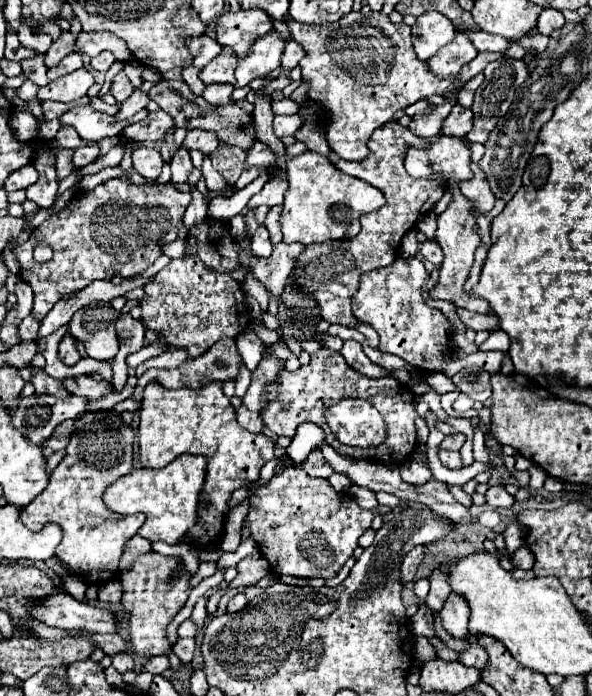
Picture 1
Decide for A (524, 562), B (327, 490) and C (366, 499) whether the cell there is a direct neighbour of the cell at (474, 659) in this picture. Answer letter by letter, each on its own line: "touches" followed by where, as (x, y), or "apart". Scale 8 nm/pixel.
A: apart
B: apart
C: apart

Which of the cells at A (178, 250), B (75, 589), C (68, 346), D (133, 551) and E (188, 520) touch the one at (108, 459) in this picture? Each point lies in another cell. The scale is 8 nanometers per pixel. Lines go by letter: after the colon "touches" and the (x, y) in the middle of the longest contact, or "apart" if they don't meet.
A: apart
B: touches (81, 576)
C: apart
D: touches (122, 552)
E: touches (109, 485)

